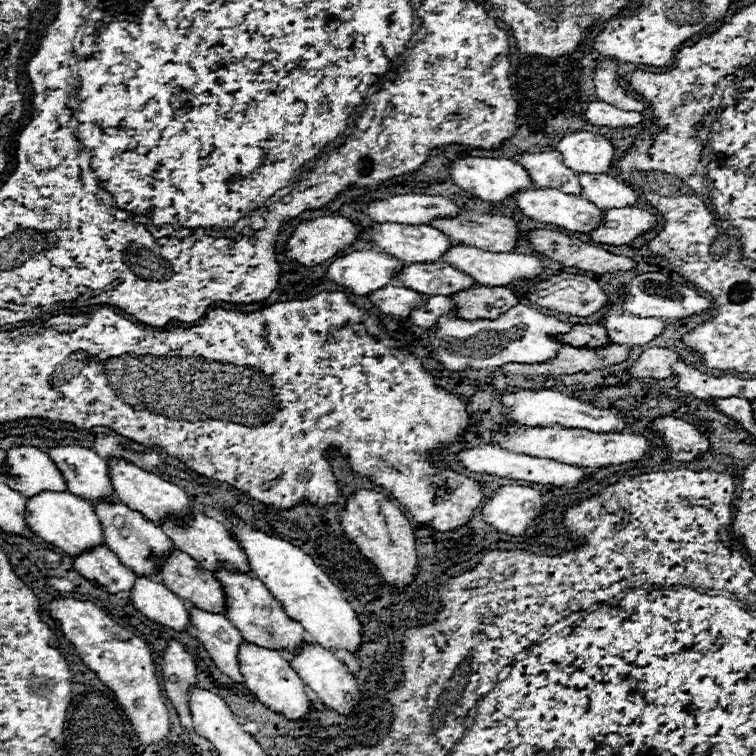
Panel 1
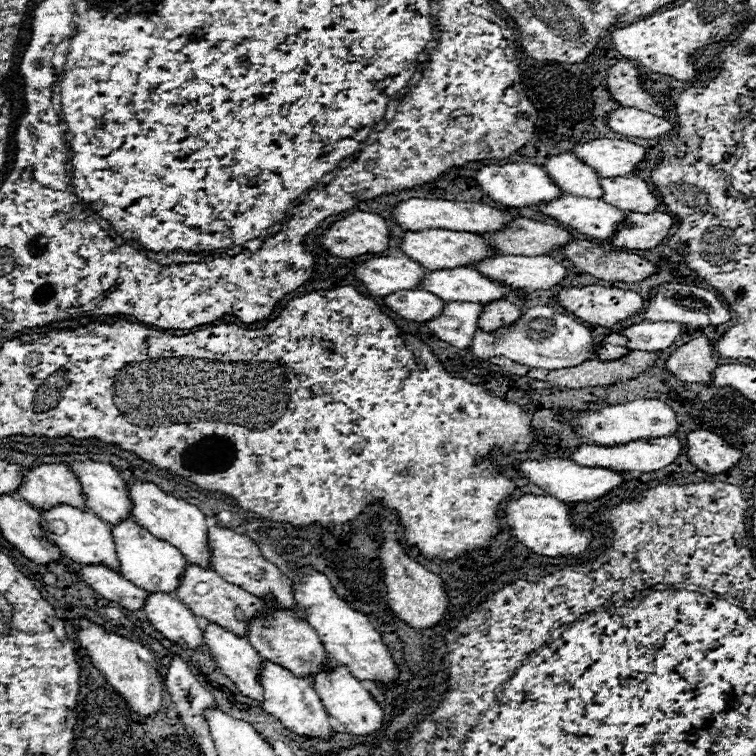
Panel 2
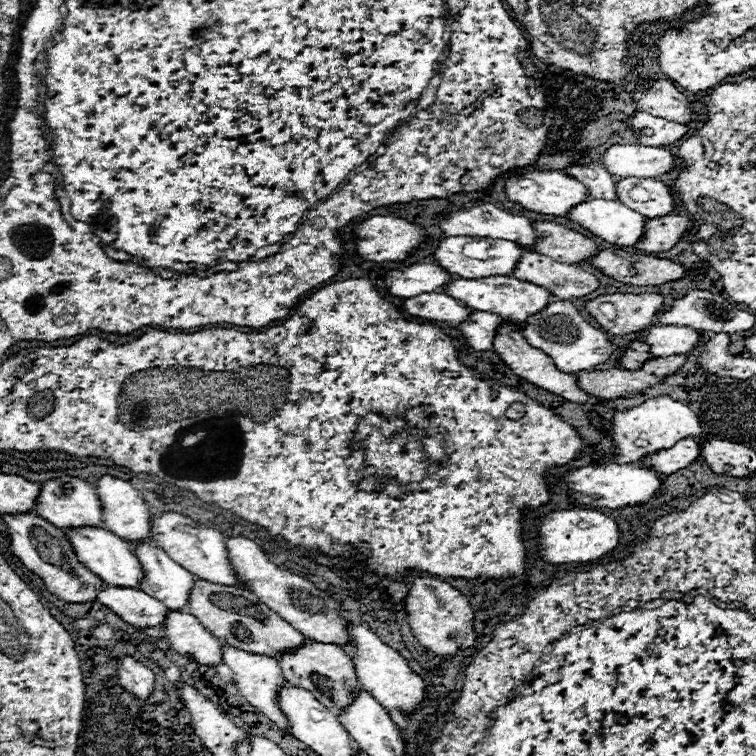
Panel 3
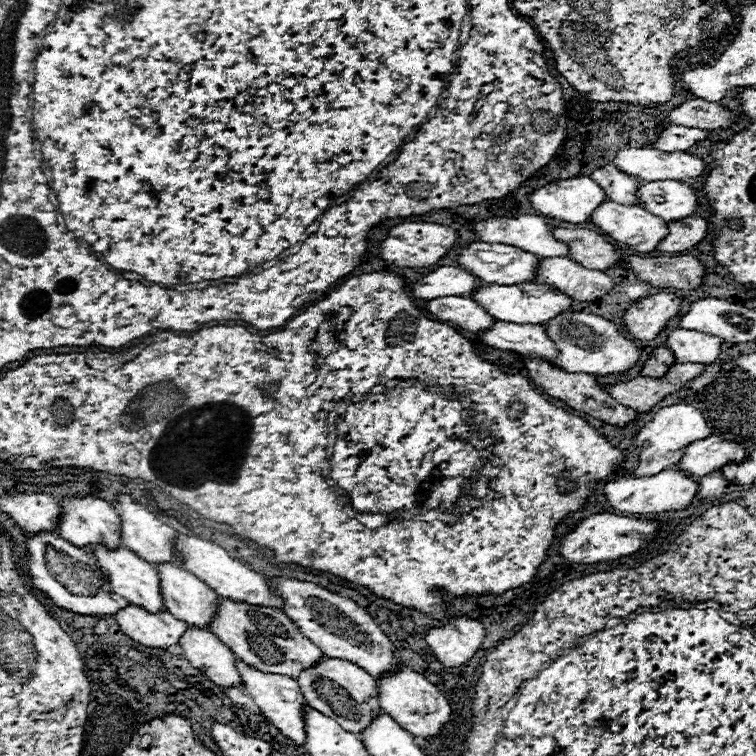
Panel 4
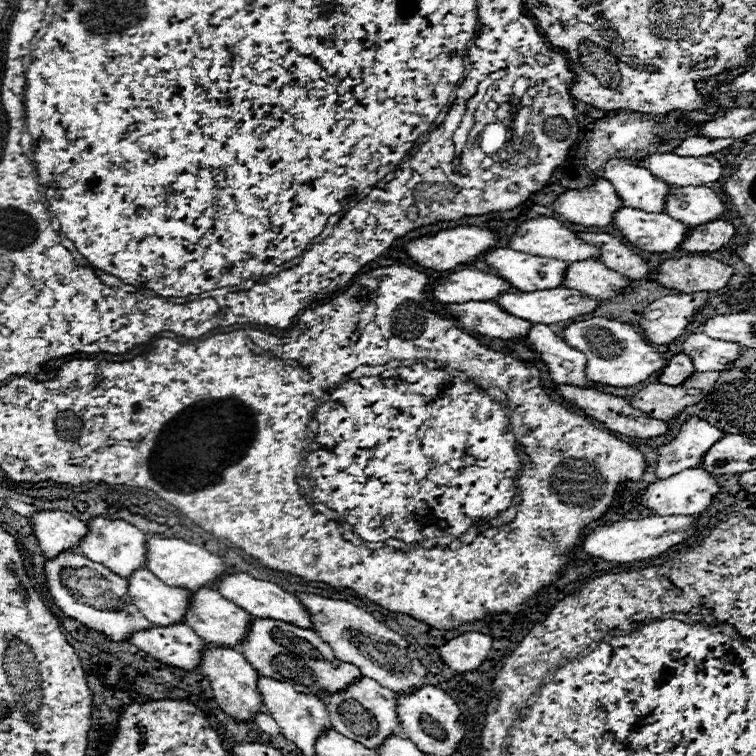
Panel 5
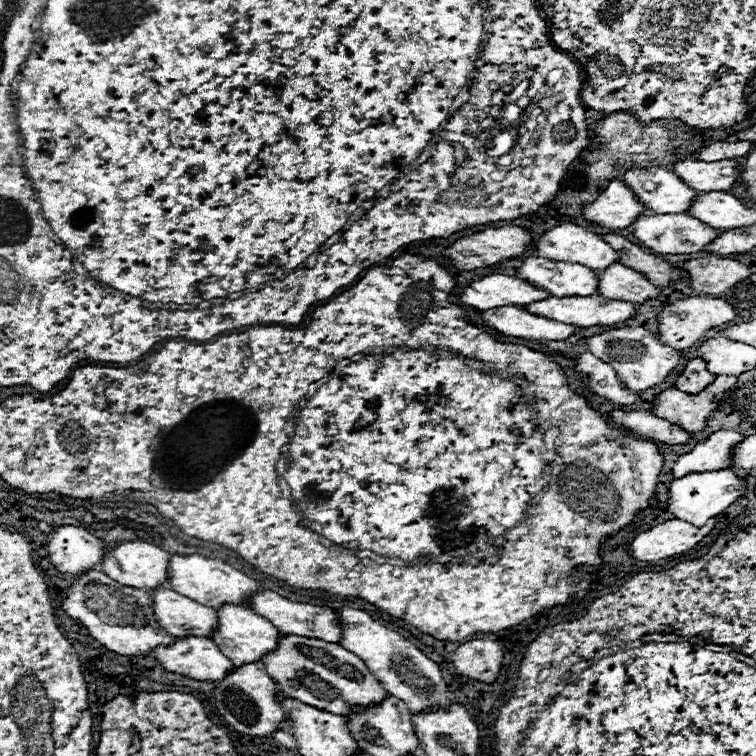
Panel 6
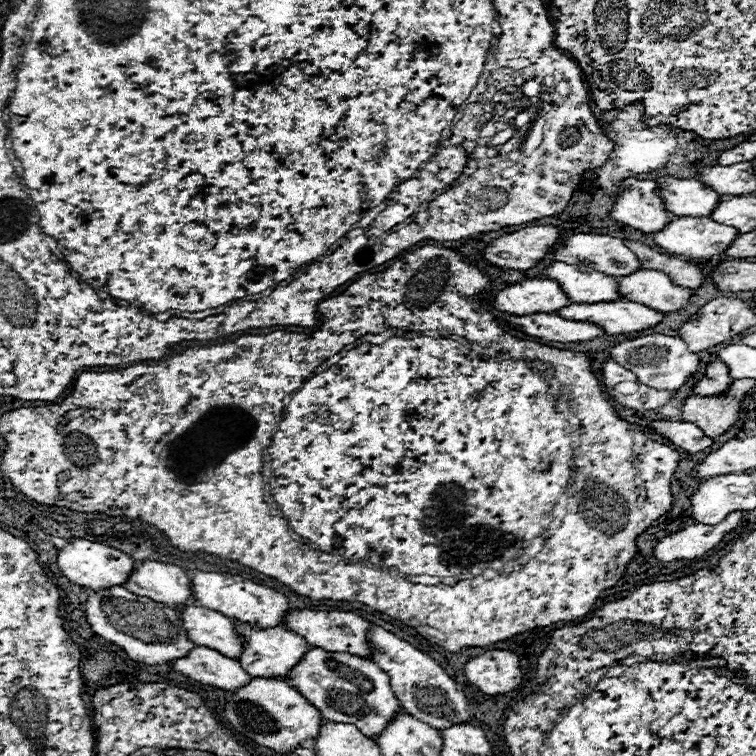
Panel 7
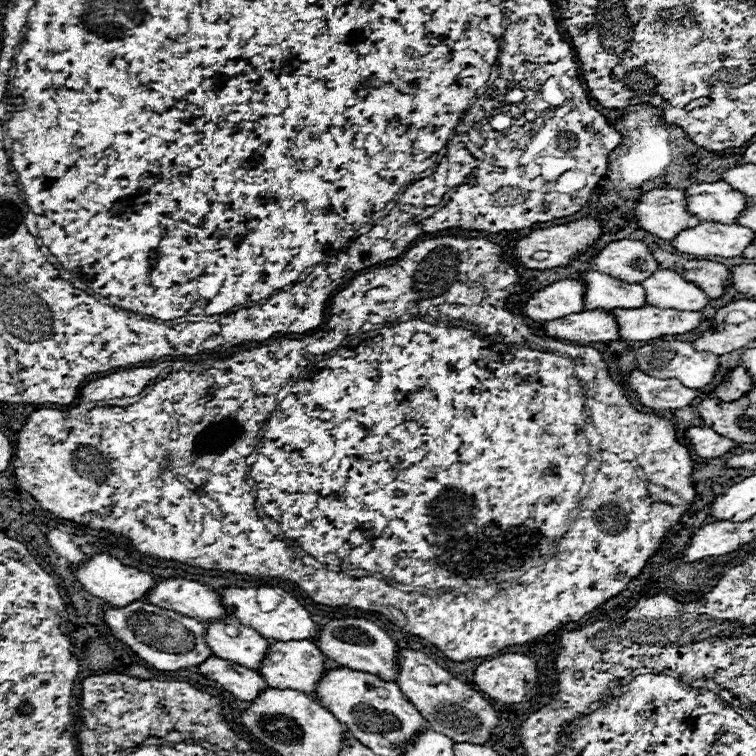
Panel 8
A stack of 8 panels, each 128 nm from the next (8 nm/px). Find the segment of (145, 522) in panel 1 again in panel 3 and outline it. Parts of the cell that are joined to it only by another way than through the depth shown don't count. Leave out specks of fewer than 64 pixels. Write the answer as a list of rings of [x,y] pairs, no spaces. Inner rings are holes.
[[[152,540],[146,542],[132,542],[134,556],[138,556],[138,562],[142,564],[142,592],[148,596],[154,596],[156,600],[162,600],[166,608],[178,610],[188,604],[188,594],[194,584],[194,576],[176,564],[160,546],[156,546]]]

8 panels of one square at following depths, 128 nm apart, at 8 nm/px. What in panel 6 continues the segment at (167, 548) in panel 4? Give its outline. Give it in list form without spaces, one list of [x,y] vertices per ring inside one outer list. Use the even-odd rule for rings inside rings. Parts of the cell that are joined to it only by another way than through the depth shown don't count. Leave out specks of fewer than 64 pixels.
[[[172,554],[168,562],[168,582],[172,584],[170,588],[174,588],[174,592],[182,592],[184,596],[198,600],[200,604],[210,604],[210,608],[218,608],[224,602],[234,602],[244,606],[244,600],[260,588],[256,580],[232,568],[224,560],[208,558],[202,554],[186,554],[186,556]]]

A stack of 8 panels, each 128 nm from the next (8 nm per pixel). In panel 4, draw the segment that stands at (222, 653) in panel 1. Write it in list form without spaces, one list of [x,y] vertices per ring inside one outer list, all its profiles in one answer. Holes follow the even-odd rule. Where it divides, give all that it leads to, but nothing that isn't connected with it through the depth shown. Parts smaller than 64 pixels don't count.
[[[236,660],[236,668],[238,674],[244,680],[244,690],[252,696],[254,704],[260,708],[260,712],[266,716],[266,720],[276,726],[278,730],[282,730],[282,734],[286,734],[286,738],[294,740],[296,744],[304,744],[306,740],[306,732],[304,732],[304,718],[302,718],[302,704],[306,702],[300,686],[294,678],[290,676],[282,676],[282,674],[272,674],[272,672],[260,672],[248,664],[244,664],[242,660]]]

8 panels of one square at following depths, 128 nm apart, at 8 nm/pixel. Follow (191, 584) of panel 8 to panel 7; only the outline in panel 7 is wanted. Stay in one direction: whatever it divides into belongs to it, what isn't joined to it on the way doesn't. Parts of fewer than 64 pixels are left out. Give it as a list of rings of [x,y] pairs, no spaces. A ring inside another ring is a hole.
[[[158,560],[136,562],[124,588],[170,606],[182,606],[192,598],[188,574],[176,564],[164,564]]]

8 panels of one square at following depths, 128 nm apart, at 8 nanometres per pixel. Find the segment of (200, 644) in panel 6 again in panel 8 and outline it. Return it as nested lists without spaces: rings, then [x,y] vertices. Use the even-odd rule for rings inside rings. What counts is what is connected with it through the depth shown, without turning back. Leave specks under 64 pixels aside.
[[[210,656],[202,664],[198,664],[198,672],[208,680],[218,682],[238,700],[246,700],[246,702],[254,700],[268,686],[256,670],[250,670],[246,666],[234,664],[218,656]]]

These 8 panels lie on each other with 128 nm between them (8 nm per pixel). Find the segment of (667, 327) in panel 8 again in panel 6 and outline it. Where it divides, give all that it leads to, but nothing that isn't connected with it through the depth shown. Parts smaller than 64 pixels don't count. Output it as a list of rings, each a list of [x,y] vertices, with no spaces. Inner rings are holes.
[[[550,296],[524,306],[536,316],[574,326],[614,326],[634,316],[636,304],[608,300],[604,296]]]

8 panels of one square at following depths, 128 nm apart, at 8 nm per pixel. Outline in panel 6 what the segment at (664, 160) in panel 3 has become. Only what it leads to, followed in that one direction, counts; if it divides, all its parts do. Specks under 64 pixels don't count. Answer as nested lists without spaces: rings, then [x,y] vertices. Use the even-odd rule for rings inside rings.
[[[680,160],[672,166],[672,172],[678,172],[690,188],[696,192],[712,192],[712,190],[730,190],[738,180],[738,164],[732,160]]]

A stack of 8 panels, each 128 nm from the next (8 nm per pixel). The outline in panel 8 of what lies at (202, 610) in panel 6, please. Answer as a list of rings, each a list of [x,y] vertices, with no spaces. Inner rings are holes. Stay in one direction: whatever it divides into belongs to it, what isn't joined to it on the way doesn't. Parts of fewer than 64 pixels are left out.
[[[234,618],[208,622],[206,644],[210,644],[216,656],[234,660],[236,664],[246,664],[246,668],[258,668],[268,648],[266,638]]]

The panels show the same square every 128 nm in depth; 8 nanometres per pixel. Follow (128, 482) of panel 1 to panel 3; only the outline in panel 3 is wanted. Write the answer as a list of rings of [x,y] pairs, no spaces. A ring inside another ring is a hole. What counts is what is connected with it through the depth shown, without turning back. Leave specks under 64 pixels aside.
[[[172,510],[152,516],[150,522],[152,522],[152,528],[150,528],[152,530],[152,540],[160,548],[166,548],[168,556],[174,562],[182,564],[188,572],[192,572],[198,578],[212,580],[214,584],[230,584],[230,586],[238,586],[238,588],[244,586],[236,578],[234,570],[230,568],[228,552],[226,552],[226,546],[224,546],[224,536],[216,528],[196,524],[192,518],[188,518],[184,514],[178,514],[178,512],[172,512]]]

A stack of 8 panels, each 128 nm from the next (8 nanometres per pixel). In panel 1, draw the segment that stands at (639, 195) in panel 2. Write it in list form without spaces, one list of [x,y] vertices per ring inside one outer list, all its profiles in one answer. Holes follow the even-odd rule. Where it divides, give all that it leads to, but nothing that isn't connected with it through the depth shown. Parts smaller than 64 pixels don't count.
[[[578,174],[582,194],[592,204],[598,204],[598,208],[622,208],[622,206],[634,206],[638,202],[638,196],[632,186],[624,184],[622,180],[616,180],[608,174]]]

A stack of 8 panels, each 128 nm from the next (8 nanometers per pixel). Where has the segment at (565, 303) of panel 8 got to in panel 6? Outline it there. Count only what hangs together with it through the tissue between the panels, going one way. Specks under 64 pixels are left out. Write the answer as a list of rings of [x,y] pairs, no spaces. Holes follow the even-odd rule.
[[[490,274],[476,282],[468,282],[462,286],[462,292],[458,292],[458,300],[476,310],[498,308],[502,304],[524,306],[548,296],[548,292],[538,290],[528,282],[522,282],[520,278],[504,274]]]

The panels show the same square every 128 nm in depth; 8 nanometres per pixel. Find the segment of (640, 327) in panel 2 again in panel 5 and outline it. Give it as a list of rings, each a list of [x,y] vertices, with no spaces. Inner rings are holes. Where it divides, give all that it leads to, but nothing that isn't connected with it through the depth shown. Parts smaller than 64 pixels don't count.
[[[702,332],[688,334],[682,342],[682,354],[692,358],[692,364],[698,372],[708,372],[708,370],[730,370],[730,364],[738,358],[740,354],[740,344],[736,342],[724,342],[724,340],[714,340]]]

